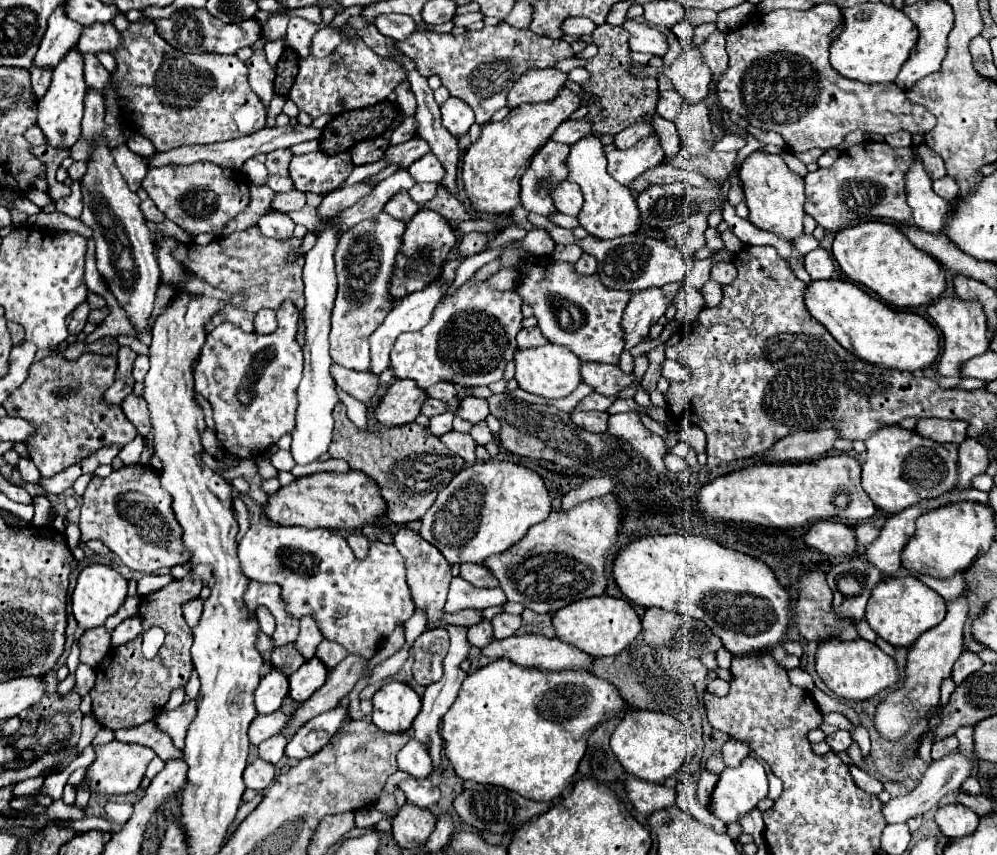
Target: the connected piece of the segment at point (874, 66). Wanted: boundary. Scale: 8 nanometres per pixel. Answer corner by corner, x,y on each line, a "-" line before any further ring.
865,2
843,10
845,28
841,36
831,44
831,66
849,80
859,80
867,84
893,82
901,66
911,56
911,50
917,46
919,28
907,18
903,10
887,6
883,2

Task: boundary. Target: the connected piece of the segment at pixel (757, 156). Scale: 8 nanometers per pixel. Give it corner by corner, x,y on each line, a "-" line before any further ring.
753,152
739,170
739,178
743,180
745,186
745,204
749,208
749,220
771,234
777,234
779,238
785,238
793,242
795,238
803,236
803,204
805,204
805,188
803,188
803,178
793,174
785,162
775,156
775,154
763,154
763,152

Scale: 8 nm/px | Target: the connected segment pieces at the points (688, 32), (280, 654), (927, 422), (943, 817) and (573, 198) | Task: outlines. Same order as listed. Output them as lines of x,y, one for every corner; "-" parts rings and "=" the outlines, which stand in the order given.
683,20
683,22
675,24
671,30
679,36
681,46
689,46
689,44
691,44
691,38
693,38
693,26
691,26
689,20
=
287,644
287,646
279,646
277,650
273,650
271,654
271,664
277,666
279,670
293,674
299,670
299,666
303,666
307,660
299,654
299,650
295,650
295,644
=
921,418
915,426
921,436
935,442
961,444
967,438
967,422
963,420
943,420
943,418
=
947,804
939,808
939,812
935,814
935,822
939,824
939,830
943,836
961,838
977,830
979,816
963,804
=
565,180
561,182
555,190
553,190
553,202
555,202
555,208
563,214
571,214
571,216
577,216
581,206
583,206
583,194
579,190
577,184

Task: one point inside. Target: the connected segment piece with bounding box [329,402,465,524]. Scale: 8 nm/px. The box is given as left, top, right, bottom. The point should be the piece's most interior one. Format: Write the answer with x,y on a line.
410,463

